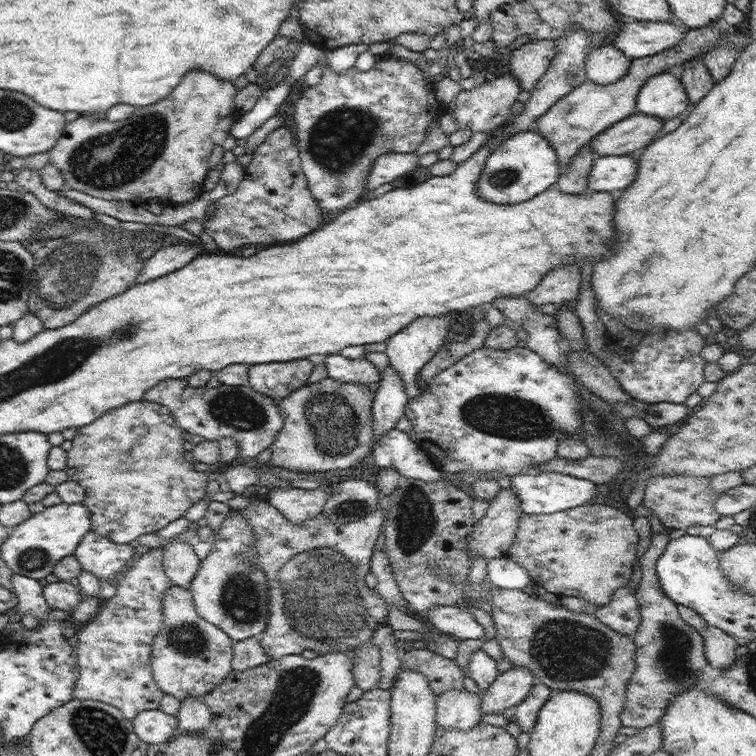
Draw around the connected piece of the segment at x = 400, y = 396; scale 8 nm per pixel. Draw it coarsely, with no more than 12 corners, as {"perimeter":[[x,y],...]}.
{"perimeter":[[389,365],[372,403],[374,444],[396,428],[410,399]]}

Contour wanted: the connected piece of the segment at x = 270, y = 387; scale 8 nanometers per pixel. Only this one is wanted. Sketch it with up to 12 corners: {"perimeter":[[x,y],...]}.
{"perimeter":[[307,358],[250,365],[248,384],[279,404],[307,383]]}

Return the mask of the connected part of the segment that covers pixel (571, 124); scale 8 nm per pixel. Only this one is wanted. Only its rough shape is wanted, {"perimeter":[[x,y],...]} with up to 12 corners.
{"perimeter":[[687,29],[668,50],[632,59],[618,82],[589,79],[534,122],[561,174],[600,132],[637,110],[650,76],[711,50],[724,29]]}

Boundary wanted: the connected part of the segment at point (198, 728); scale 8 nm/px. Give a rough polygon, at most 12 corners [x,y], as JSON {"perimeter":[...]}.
{"perimeter":[[202,697],[181,701],[177,732],[206,733],[212,714]]}

